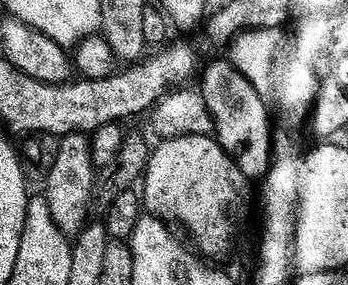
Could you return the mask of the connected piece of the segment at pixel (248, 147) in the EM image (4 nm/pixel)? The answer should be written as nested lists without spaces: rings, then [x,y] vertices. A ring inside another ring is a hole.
[[[218,61],[214,65],[214,71],[204,77],[198,92],[204,99],[204,103],[210,112],[210,118],[214,121],[213,132],[216,140],[224,152],[234,160],[238,166],[239,174],[245,177],[265,178],[272,164],[270,157],[270,121],[271,114],[262,101],[262,97],[252,87],[247,88],[246,97],[238,93],[234,81],[236,77],[231,62]]]

